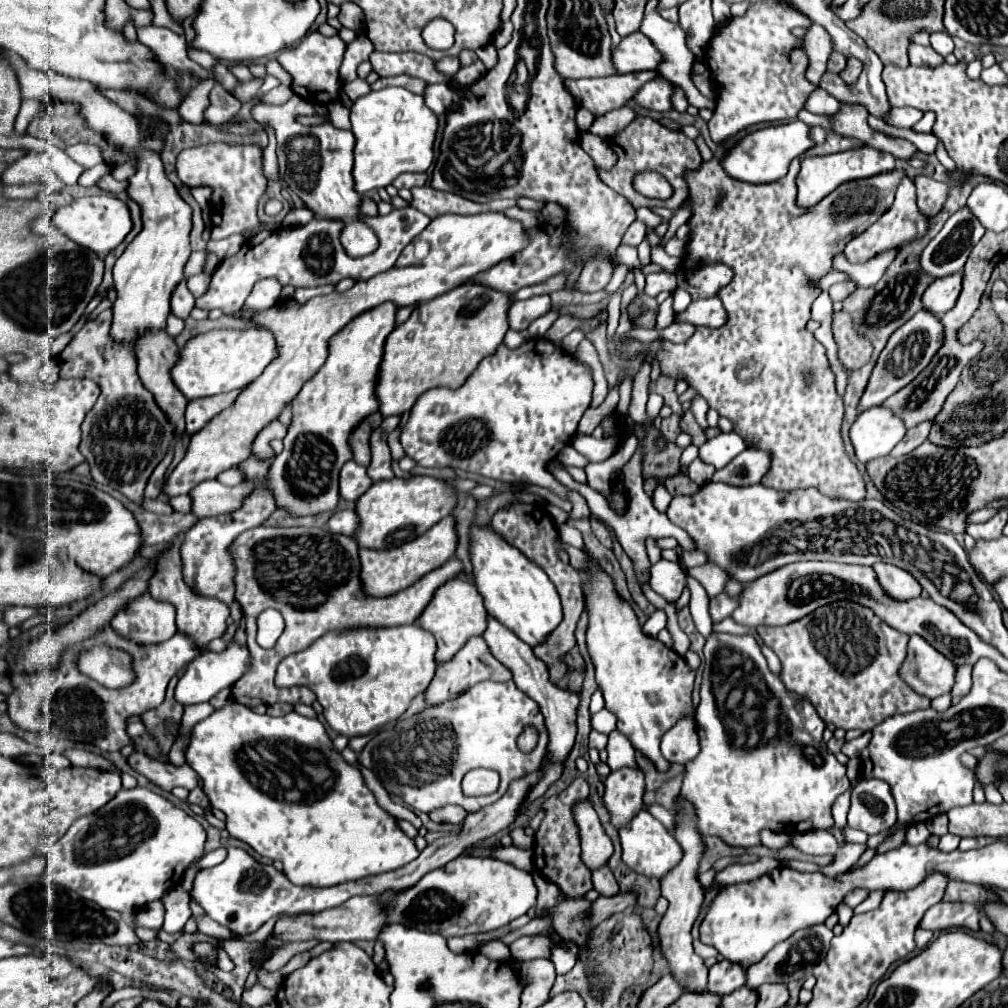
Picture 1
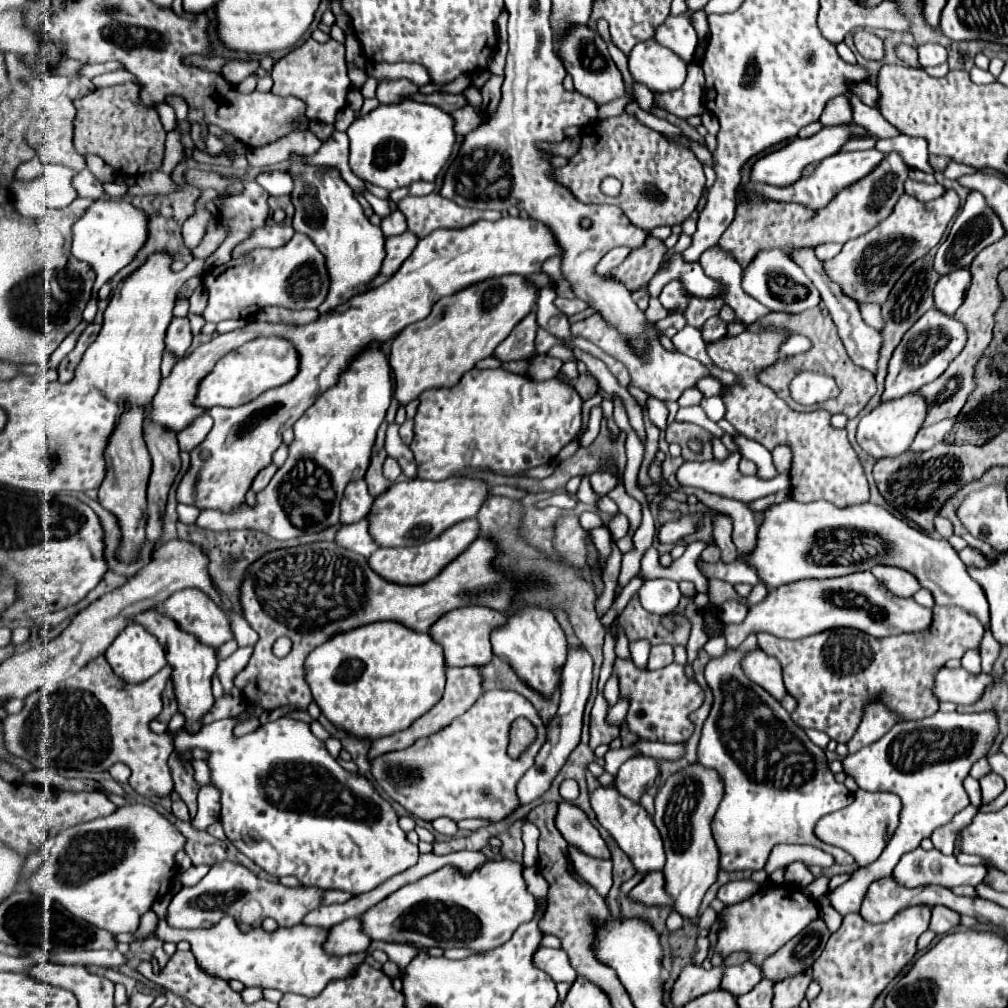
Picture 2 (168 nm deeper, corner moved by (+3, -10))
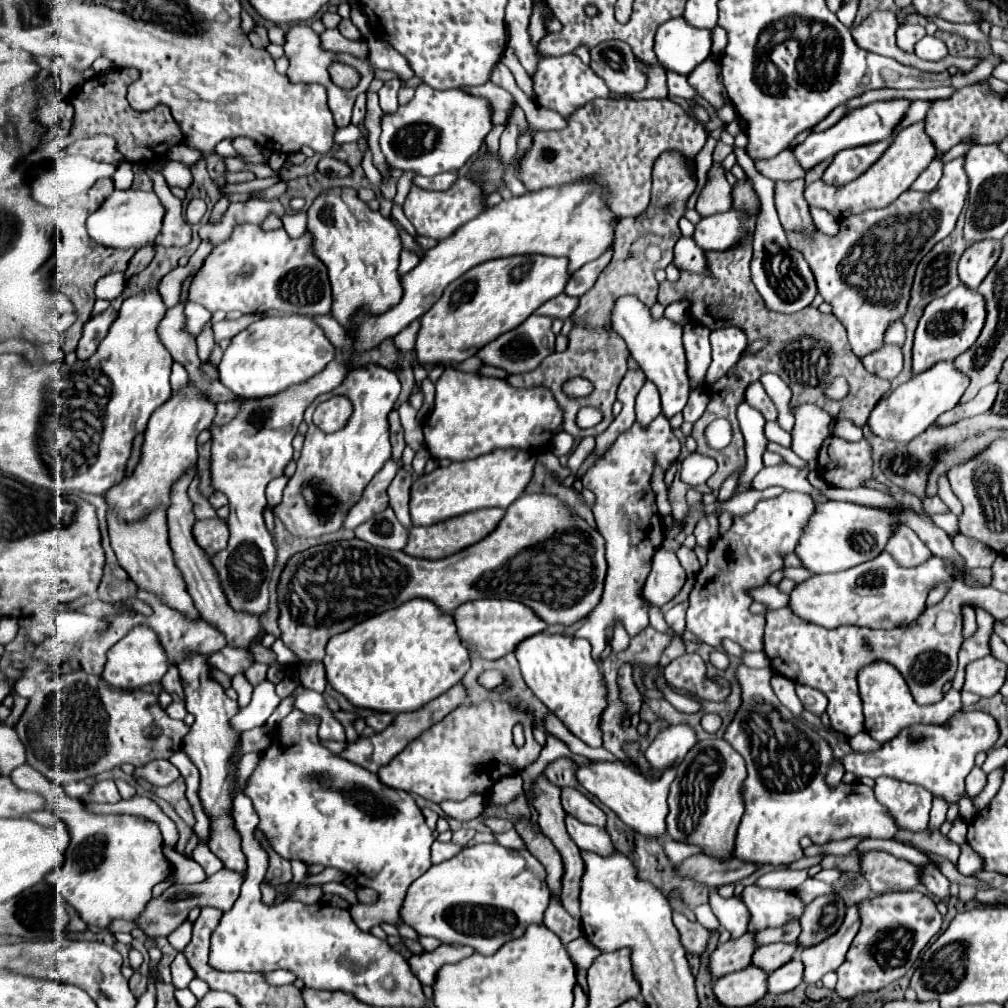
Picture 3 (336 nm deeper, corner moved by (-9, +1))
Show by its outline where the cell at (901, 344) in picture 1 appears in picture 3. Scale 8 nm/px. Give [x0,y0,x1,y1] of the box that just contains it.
[913,284,987,374]

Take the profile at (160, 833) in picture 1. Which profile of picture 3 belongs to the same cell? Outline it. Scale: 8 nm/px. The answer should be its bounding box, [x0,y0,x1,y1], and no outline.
[11,764,171,928]

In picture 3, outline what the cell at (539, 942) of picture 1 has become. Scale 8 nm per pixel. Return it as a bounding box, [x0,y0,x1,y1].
[567,936,601,972]

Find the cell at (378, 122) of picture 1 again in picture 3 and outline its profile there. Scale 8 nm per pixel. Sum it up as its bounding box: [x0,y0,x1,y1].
[381,84,493,176]

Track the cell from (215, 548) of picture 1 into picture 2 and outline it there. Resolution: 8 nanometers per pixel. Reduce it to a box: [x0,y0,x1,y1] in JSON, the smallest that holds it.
[157,589,233,647]

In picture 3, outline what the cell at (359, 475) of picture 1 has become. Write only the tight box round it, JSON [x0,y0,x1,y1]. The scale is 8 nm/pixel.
[345,460,403,530]

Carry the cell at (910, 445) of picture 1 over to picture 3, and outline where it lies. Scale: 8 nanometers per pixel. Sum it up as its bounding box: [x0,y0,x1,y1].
[935,382,999,424]

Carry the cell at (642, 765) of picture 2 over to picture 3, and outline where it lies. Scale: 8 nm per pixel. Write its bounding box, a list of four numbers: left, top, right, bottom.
[645,724,697,770]

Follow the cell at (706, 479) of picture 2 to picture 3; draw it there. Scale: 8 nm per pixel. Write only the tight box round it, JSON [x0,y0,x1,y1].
[681,452,717,488]

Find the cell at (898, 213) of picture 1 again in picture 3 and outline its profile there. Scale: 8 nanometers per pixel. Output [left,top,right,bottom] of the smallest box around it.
[785,156,969,358]

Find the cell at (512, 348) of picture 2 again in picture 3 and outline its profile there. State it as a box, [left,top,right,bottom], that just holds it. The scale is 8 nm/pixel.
[475,314,555,374]

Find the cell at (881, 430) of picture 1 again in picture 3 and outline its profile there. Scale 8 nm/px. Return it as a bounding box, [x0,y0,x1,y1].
[867,360,969,444]

